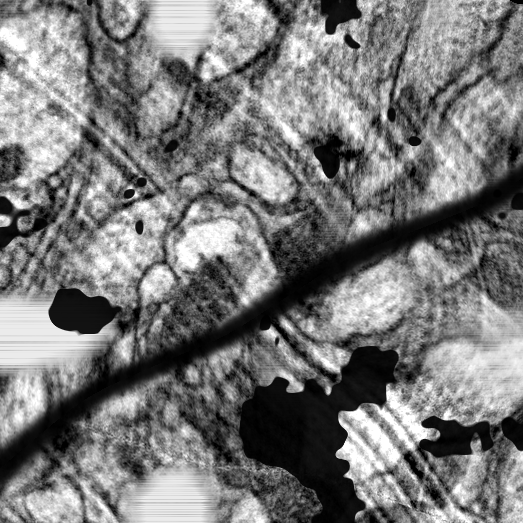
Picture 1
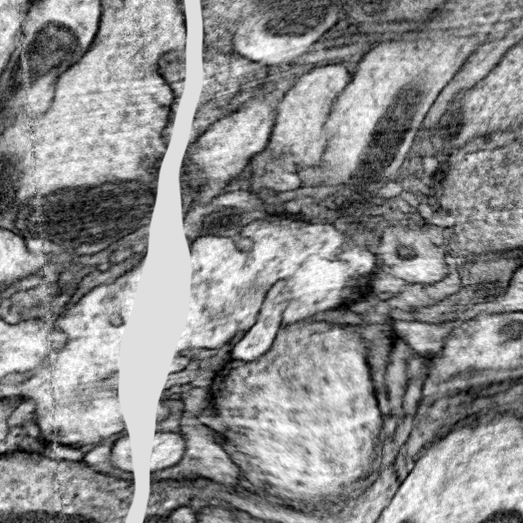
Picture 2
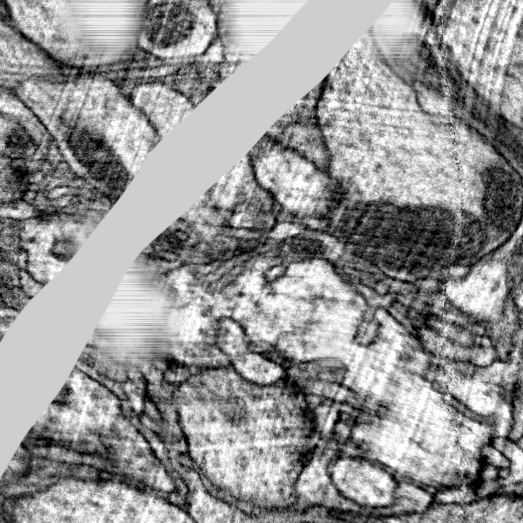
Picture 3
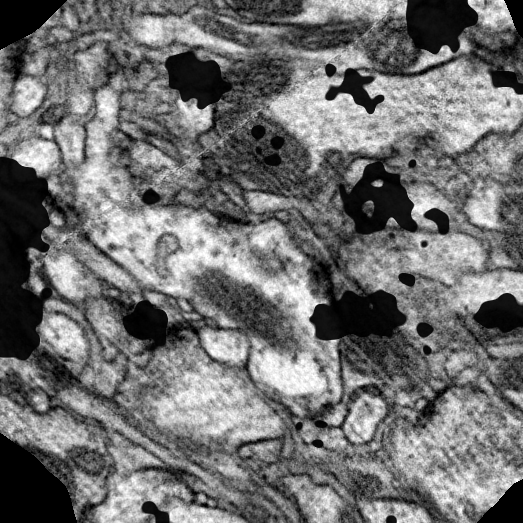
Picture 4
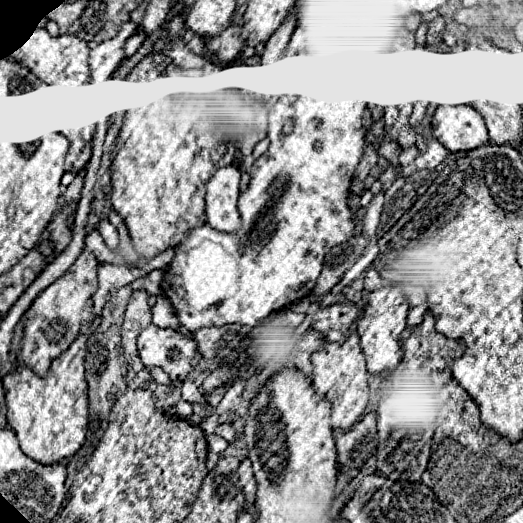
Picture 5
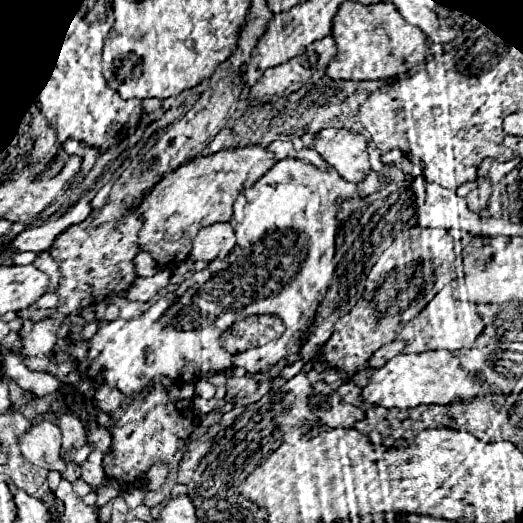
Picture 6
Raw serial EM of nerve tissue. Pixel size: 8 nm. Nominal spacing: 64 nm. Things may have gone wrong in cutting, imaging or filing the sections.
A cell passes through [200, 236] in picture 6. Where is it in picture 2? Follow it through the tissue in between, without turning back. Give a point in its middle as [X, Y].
[259, 339]

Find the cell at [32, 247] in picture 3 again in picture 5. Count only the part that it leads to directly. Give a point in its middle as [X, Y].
[174, 353]

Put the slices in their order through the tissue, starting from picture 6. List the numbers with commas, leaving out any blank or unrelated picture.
6, 1, 4, 5, 2, 3

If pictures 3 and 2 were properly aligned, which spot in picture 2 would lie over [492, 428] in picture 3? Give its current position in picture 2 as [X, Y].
[18, 385]

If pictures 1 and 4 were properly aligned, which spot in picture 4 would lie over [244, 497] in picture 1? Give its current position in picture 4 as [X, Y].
[203, 121]

